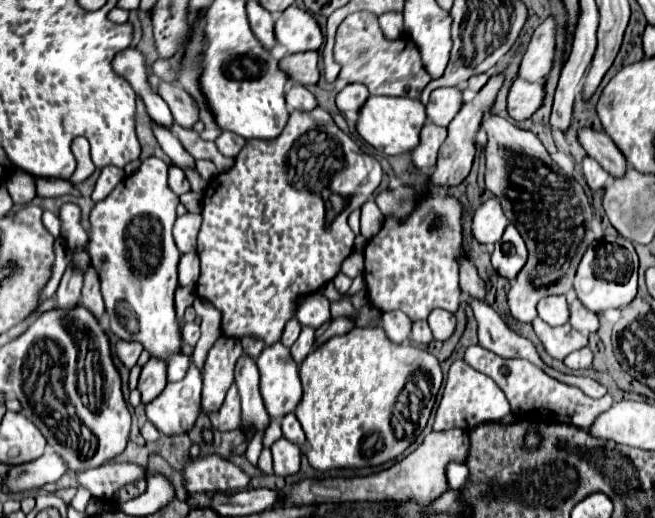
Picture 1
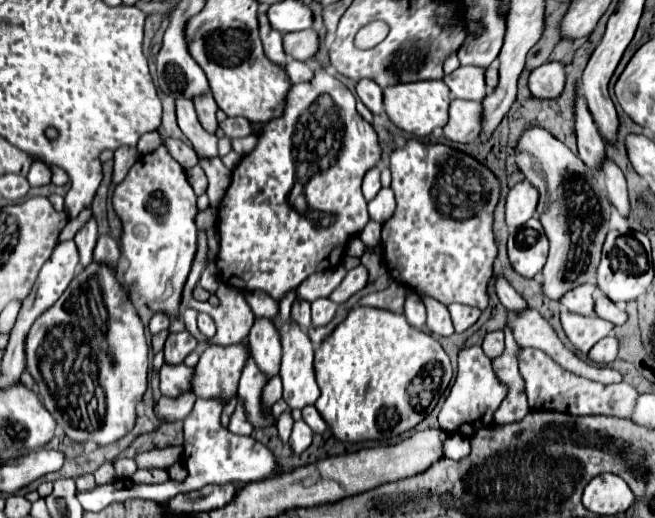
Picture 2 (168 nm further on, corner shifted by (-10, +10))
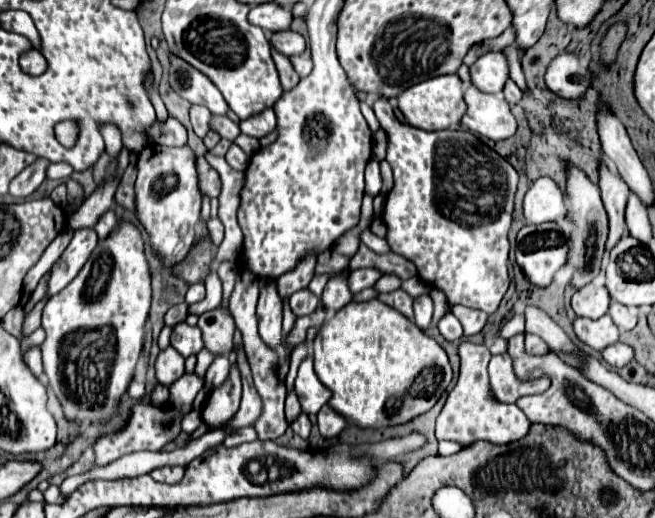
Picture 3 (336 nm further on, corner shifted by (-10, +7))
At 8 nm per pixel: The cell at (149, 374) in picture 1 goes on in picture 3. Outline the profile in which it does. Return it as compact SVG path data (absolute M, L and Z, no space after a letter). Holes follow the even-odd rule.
M178 323L172 329L170 335L170 345L182 355L182 357L190 357L196 355L204 345L202 345L202 337L200 337L200 329L198 327L190 327L186 323Z

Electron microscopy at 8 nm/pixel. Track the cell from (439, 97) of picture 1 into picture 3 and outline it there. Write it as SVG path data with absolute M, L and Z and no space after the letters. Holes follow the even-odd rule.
M500 51L482 55L470 67L470 79L472 79L472 85L482 93L500 93L508 79L506 57Z

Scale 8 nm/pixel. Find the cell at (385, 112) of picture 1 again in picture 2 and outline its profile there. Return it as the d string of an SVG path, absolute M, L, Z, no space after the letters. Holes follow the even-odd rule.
M440 80L396 84L384 90L384 108L392 124L412 136L428 136L434 128L442 128L448 122L450 88Z

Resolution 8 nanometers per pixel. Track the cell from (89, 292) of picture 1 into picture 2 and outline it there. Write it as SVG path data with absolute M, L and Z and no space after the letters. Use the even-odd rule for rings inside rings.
M108 234L108 236L100 236L98 244L94 248L94 260L98 258L100 262L108 262L112 266L116 266L118 258L120 258L120 244Z

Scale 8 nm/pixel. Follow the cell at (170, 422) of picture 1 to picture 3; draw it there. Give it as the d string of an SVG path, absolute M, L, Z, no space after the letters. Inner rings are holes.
M171 345L161 351L155 362L158 383L170 387L185 373L185 359Z

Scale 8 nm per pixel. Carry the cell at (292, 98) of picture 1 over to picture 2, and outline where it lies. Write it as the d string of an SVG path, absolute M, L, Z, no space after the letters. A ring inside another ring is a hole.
M292 60L288 66L286 66L286 74L290 78L290 82L298 84L298 82L310 82L314 72L310 68L308 62L298 62L298 60Z

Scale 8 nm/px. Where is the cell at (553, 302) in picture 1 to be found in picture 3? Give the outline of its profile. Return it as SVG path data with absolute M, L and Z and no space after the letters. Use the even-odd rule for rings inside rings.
M594 283L578 289L572 297L572 309L578 317L598 319L608 311L608 293L606 287L596 287Z

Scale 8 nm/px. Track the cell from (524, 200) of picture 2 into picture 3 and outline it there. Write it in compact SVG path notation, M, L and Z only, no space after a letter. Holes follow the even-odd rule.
M548 177L534 181L524 195L524 219L526 223L540 225L546 221L566 217L566 203L562 199L562 189Z

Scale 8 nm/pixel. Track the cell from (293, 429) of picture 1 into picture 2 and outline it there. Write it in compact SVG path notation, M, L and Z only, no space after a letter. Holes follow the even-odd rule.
M306 406L306 408L302 410L302 418L304 418L304 422L306 422L314 432L324 432L324 430L328 428L326 420L320 416L320 412L318 412L314 406Z

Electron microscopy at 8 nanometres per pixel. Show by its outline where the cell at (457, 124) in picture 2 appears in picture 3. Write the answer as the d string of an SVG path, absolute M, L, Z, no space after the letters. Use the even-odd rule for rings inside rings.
M472 87L464 89L463 99L466 103L466 113L460 121L462 129L492 141L506 139L516 133L516 119L504 99L480 93Z

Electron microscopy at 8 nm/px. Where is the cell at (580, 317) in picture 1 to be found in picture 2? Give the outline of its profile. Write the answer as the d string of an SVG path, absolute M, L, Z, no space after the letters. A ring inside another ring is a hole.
M598 287L594 298L596 298L596 310L594 310L594 312L596 312L600 318L604 318L604 320L608 320L608 322L612 322L612 324L616 324L616 326L620 326L620 324L624 324L624 322L628 320L628 314L622 312L622 310L618 310L616 304L614 304L610 298L606 298L606 294L602 294L602 290Z

